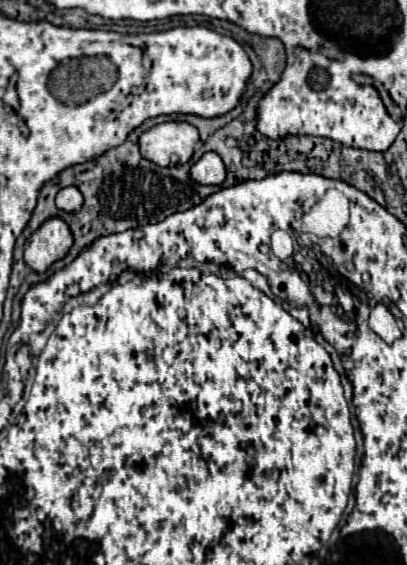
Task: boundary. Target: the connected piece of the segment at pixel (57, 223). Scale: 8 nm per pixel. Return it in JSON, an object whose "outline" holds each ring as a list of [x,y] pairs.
{"outline":[[[62,218],[46,220],[26,242],[24,262],[30,270],[42,274],[54,262],[62,260],[74,244],[74,236]]]}

